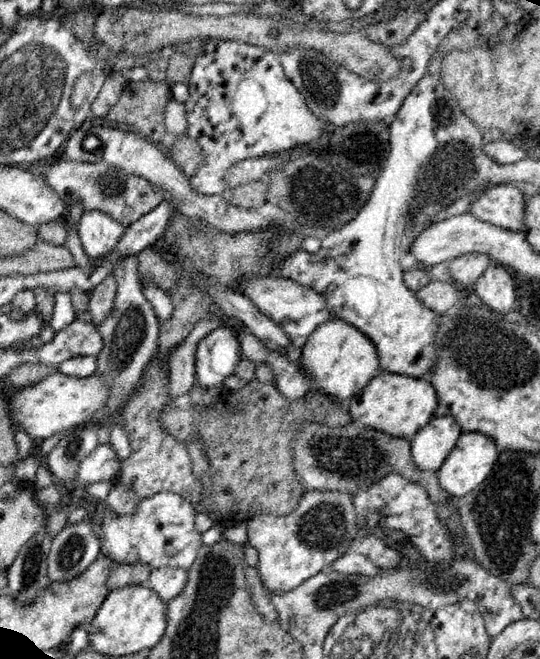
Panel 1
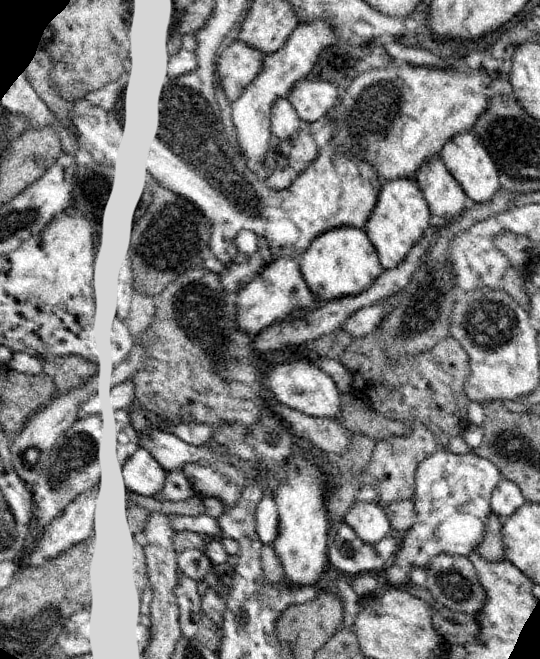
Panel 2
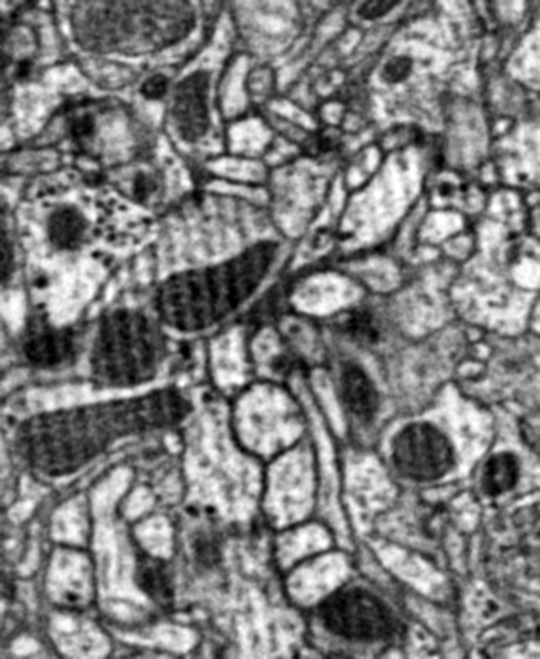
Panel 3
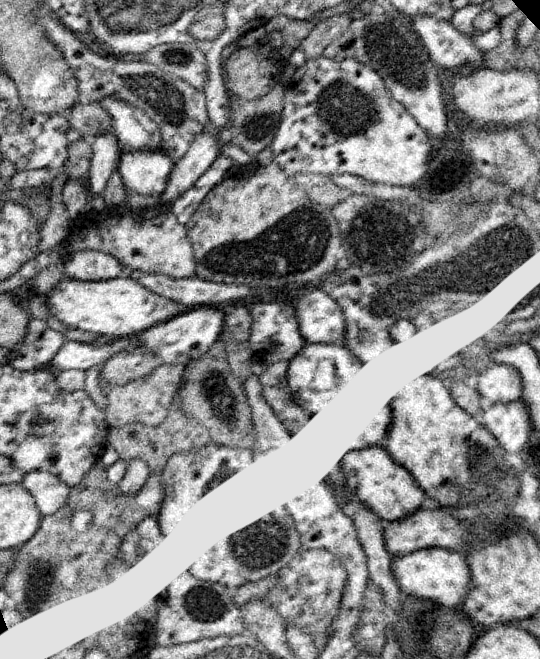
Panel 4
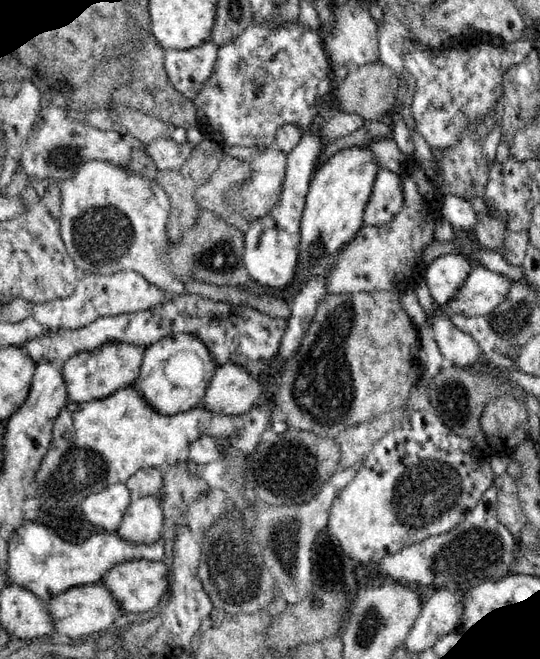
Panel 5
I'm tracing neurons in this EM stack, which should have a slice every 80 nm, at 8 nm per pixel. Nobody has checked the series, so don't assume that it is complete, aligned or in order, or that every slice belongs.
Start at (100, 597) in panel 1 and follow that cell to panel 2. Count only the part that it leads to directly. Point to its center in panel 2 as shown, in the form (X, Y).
(511, 620)

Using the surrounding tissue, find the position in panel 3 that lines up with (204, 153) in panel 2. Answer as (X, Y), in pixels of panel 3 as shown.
(96, 425)

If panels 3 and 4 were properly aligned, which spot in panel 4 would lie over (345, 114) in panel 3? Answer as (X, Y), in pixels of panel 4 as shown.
(60, 212)

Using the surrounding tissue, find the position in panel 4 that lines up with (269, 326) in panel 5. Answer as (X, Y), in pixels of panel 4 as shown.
(255, 315)

